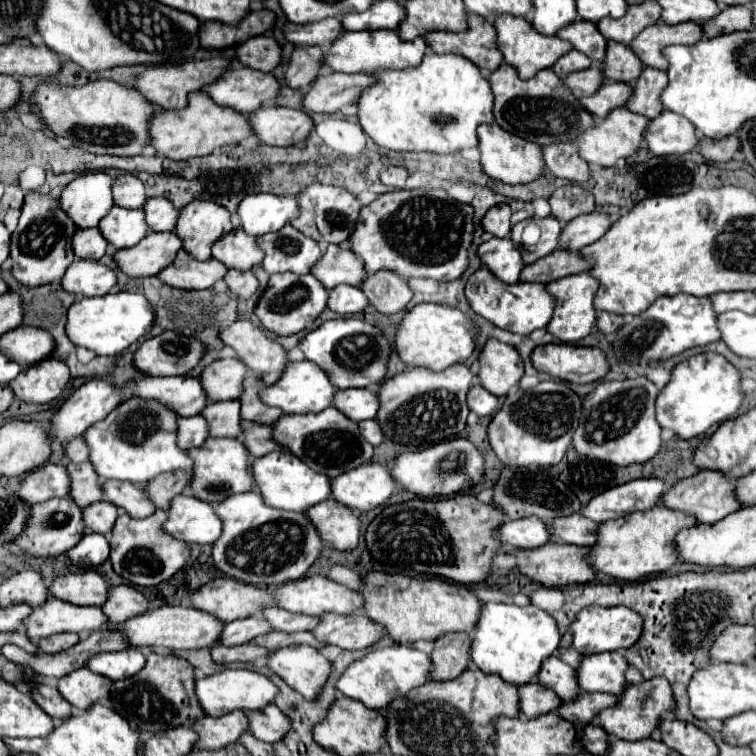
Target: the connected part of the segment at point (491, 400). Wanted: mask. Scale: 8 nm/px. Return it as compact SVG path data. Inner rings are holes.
M473 386L469 390L469 410L475 412L479 418L493 416L499 410L499 398L487 392L483 386Z

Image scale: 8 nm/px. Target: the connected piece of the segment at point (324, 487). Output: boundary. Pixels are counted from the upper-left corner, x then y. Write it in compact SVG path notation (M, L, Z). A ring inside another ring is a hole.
M271 452L263 458L257 458L253 462L253 474L257 490L261 492L265 504L273 508L305 512L331 496L331 480L325 474L311 470L301 458L293 456L291 452Z

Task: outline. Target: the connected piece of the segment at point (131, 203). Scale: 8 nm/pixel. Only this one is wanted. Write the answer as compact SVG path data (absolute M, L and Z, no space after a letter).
M125 174L115 180L113 196L117 200L117 206L123 206L123 208L141 208L147 200L145 184L133 174Z

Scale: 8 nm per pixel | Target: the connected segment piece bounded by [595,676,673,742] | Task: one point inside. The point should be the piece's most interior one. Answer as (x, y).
(636, 712)

